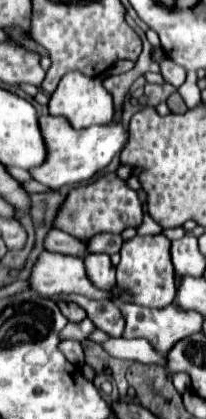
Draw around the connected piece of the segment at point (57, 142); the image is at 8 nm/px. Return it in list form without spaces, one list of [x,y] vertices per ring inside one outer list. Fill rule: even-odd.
[[[40,117],[38,123],[42,125],[42,135],[46,137],[48,157],[38,169],[30,169],[32,177],[50,189],[60,189],[64,185],[84,183],[92,179],[98,171],[108,167],[108,163],[126,147],[130,131],[124,119],[110,119],[104,125],[92,125],[88,129],[74,129],[66,117]]]

